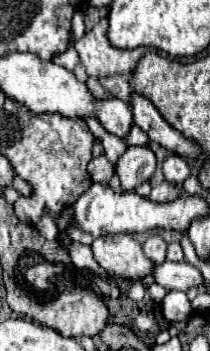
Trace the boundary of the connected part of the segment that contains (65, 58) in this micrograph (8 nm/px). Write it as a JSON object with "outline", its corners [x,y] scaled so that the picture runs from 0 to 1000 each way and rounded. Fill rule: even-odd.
{"outline":[[[329,137],[319,148],[262,160],[252,177],[262,177],[262,182],[290,182],[290,188],[310,188],[310,194],[329,194],[329,199],[348,199],[348,194],[376,182],[381,171],[376,160],[367,160],[367,148],[357,148],[348,137]]]}

